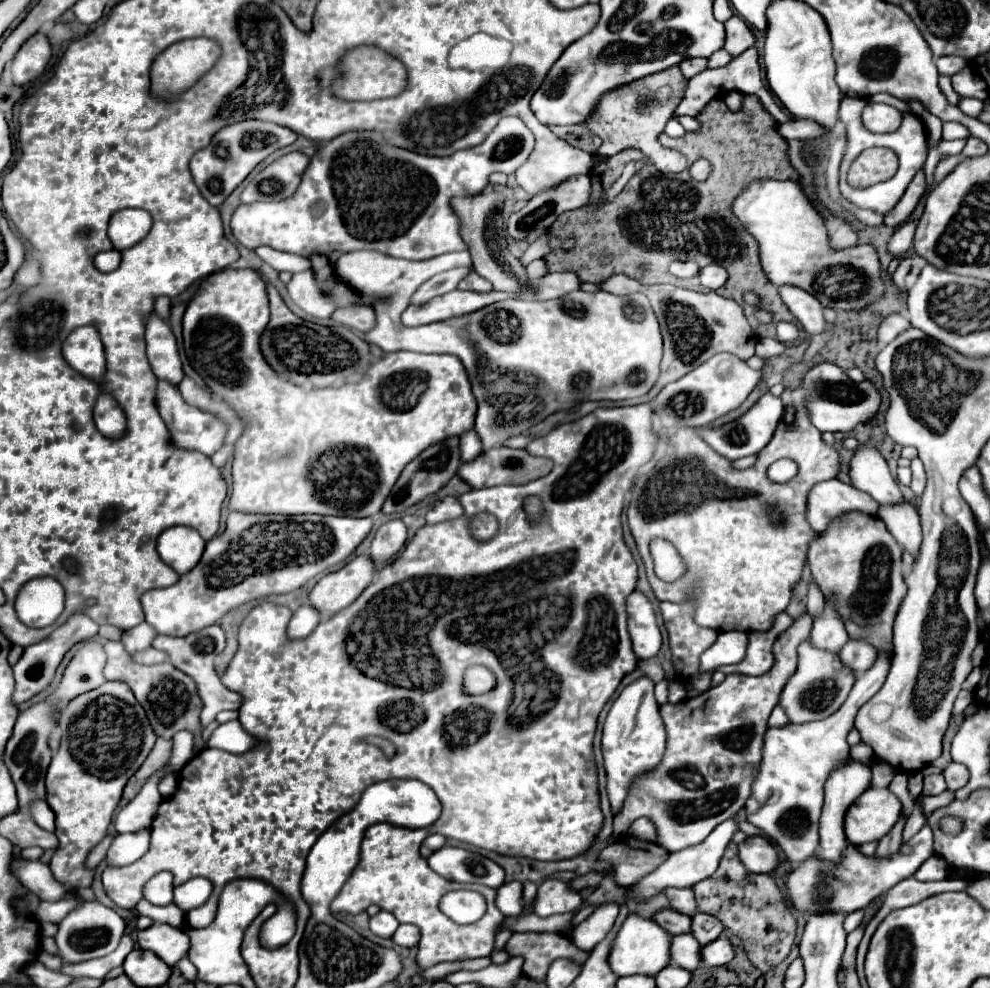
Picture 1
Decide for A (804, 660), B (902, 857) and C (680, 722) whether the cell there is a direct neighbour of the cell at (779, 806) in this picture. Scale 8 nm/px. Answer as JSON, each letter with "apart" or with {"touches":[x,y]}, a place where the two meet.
{"A":{"touches":[832,713]},"B":{"touches":[804,861]},"C":{"touches":[758,767]}}

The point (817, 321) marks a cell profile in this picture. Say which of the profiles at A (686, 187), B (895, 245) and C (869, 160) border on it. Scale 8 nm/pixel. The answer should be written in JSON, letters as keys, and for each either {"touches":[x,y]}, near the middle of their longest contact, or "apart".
{"A":{"touches":[785,304]},"B":"apart","C":"apart"}

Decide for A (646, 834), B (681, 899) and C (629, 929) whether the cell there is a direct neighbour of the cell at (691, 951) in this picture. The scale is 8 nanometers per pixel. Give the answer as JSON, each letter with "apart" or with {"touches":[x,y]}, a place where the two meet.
{"A":"apart","B":"apart","C":{"touches":[670,950]}}

